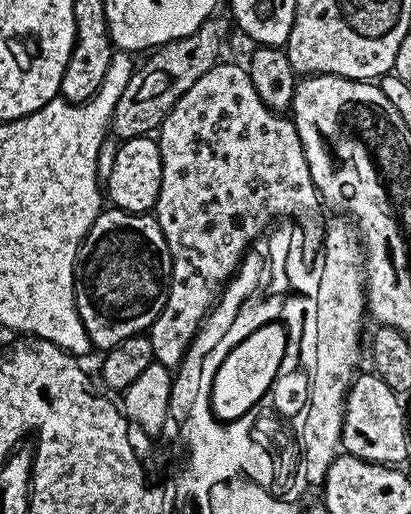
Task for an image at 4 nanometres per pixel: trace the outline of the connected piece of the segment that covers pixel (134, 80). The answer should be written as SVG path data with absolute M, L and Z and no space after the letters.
M220 16L206 18L190 35L167 41L147 54L148 62L133 72L126 91L122 91L122 99L118 99L118 107L114 107L112 112L110 129L120 141L155 134L166 115L170 115L174 103L178 103L178 99L182 99L182 95L186 95L186 91L190 91L190 87L194 87L210 67L218 64L224 40L228 37L228 25L230 29L229 18Z

